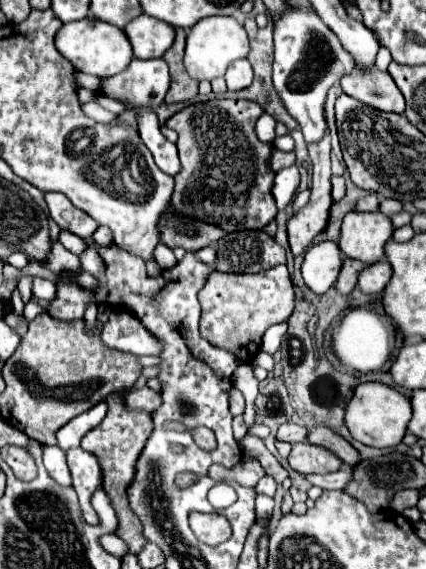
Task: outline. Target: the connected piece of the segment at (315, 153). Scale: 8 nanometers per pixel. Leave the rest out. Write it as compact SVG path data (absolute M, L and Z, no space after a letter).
M326 131L326 137L320 141L320 143L314 143L314 145L308 145L308 151L310 151L310 161L312 161L312 195L310 195L310 201L306 207L302 207L298 213L294 213L290 219L288 219L288 243L290 243L290 249L294 255L300 255L306 251L306 247L312 243L312 239L322 233L322 229L326 227L326 221L328 221L328 211L330 211L330 205L332 205L332 197L330 197L330 131Z

